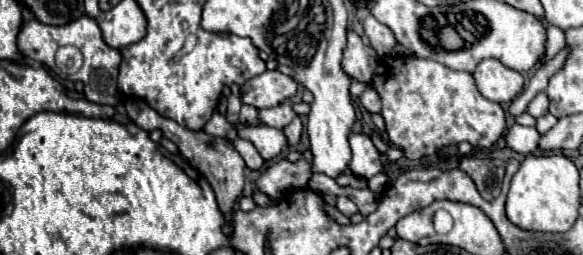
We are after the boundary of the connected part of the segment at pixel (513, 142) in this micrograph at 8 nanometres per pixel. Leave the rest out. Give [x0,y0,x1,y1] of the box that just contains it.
[505,124,537,154]

